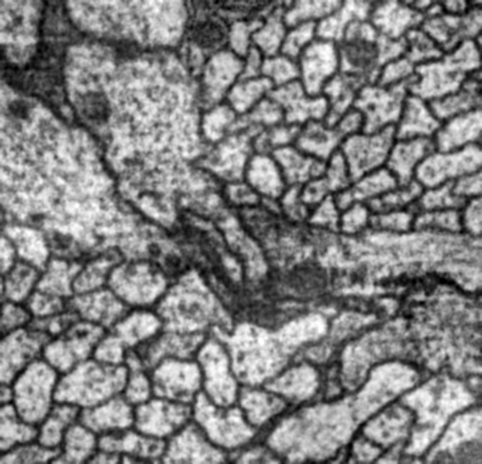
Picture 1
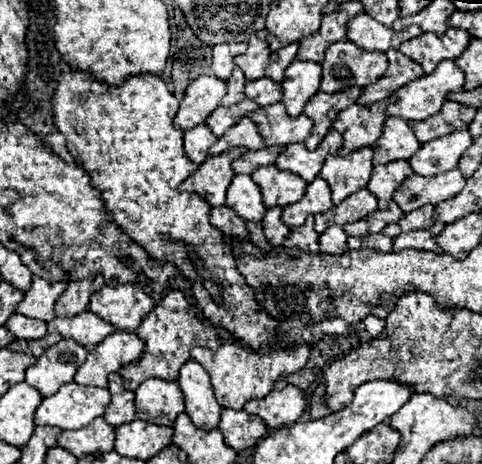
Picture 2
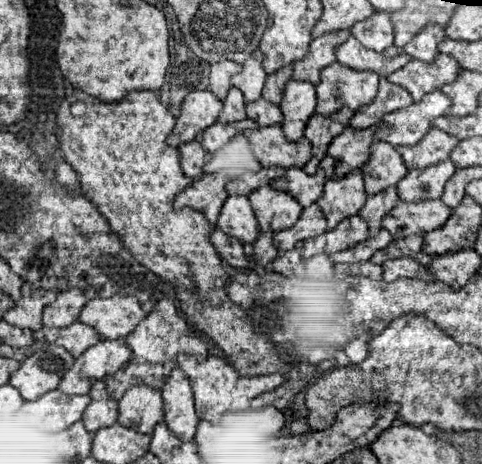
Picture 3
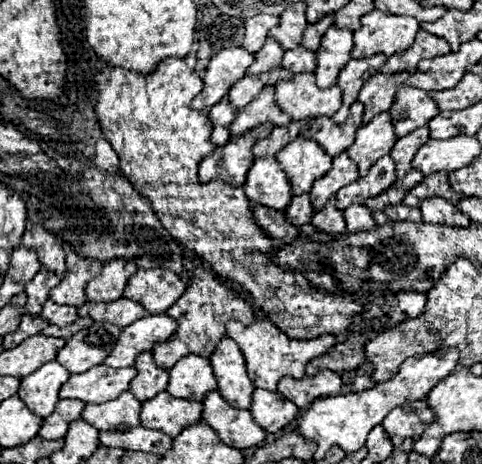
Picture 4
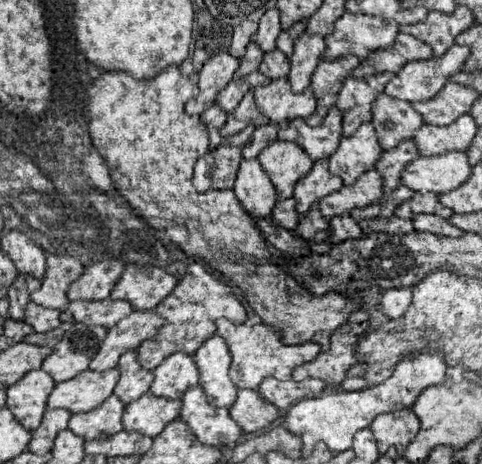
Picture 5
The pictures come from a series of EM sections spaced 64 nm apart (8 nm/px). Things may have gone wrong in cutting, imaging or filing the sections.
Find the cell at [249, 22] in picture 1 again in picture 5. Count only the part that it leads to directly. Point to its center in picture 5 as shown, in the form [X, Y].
[242, 36]

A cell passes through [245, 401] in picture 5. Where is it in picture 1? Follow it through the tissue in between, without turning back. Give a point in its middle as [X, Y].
[260, 407]

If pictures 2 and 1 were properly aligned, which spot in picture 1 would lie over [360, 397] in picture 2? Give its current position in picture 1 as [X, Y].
[378, 376]

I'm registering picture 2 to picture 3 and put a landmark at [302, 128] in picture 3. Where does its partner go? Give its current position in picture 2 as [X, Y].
[302, 103]

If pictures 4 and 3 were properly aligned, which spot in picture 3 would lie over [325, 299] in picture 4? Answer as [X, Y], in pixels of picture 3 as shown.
[275, 342]

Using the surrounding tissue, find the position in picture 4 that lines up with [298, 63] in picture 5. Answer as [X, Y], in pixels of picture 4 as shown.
[325, 58]

